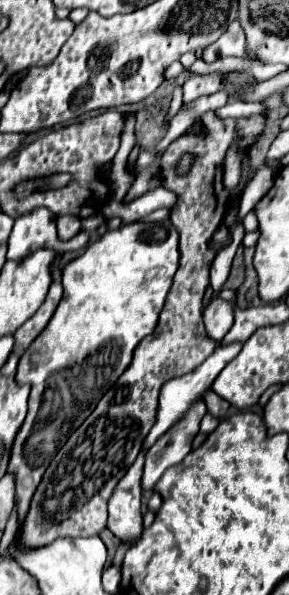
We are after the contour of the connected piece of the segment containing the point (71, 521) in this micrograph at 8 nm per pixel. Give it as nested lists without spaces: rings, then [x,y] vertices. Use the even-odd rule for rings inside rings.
[[[207,111],[199,115],[195,123],[203,127],[203,135],[183,133],[179,139],[175,139],[163,155],[159,173],[153,177],[157,187],[165,187],[177,195],[169,219],[181,235],[181,265],[173,279],[173,287],[159,317],[157,329],[139,343],[129,369],[119,377],[117,385],[103,395],[95,411],[49,463],[17,533],[17,543],[23,549],[45,547],[59,537],[93,537],[107,527],[109,497],[119,479],[123,479],[141,453],[143,439],[147,437],[147,431],[151,431],[151,423],[155,423],[157,397],[163,383],[193,371],[215,349],[215,343],[207,337],[201,321],[201,301],[209,285],[209,267],[217,255],[211,237],[227,213],[229,199],[239,195],[249,179],[249,149],[261,137],[265,117],[253,115],[245,119],[219,119],[215,111]],[[233,143],[237,143],[243,151],[243,159],[241,183],[231,191],[223,185],[223,161]],[[185,153],[191,153],[195,161],[187,173],[179,175],[175,167]]]

